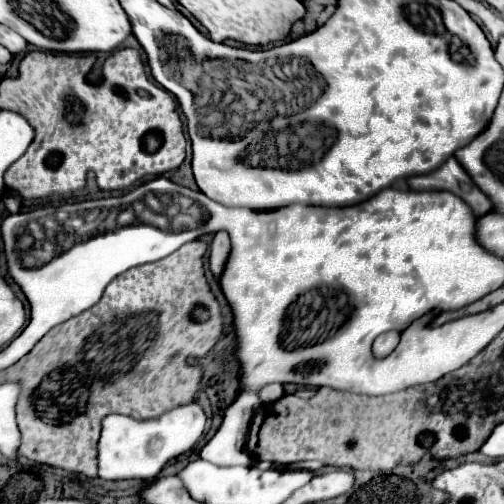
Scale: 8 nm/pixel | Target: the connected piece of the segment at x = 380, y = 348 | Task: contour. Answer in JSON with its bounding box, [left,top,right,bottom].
[373,331,399,359]

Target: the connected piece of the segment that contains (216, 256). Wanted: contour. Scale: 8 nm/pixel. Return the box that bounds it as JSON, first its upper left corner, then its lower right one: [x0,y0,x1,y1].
[211,235,229,277]

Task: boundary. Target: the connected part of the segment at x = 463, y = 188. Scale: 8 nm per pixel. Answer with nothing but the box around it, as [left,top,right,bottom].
[409,157,491,217]

